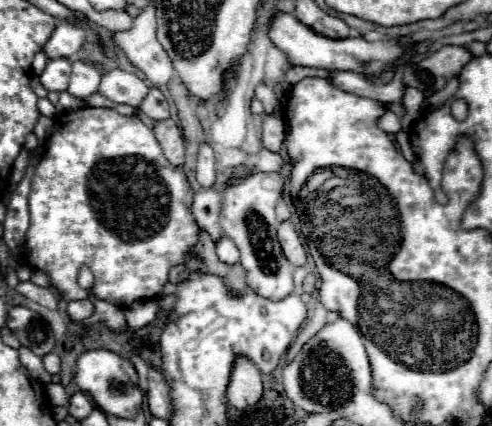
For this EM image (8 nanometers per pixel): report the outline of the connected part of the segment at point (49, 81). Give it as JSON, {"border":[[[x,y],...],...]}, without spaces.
{"border":[[[54,58],[54,60],[48,60],[46,70],[42,72],[40,80],[46,86],[46,90],[64,92],[68,88],[70,72],[72,72],[72,64],[68,58]]]}

